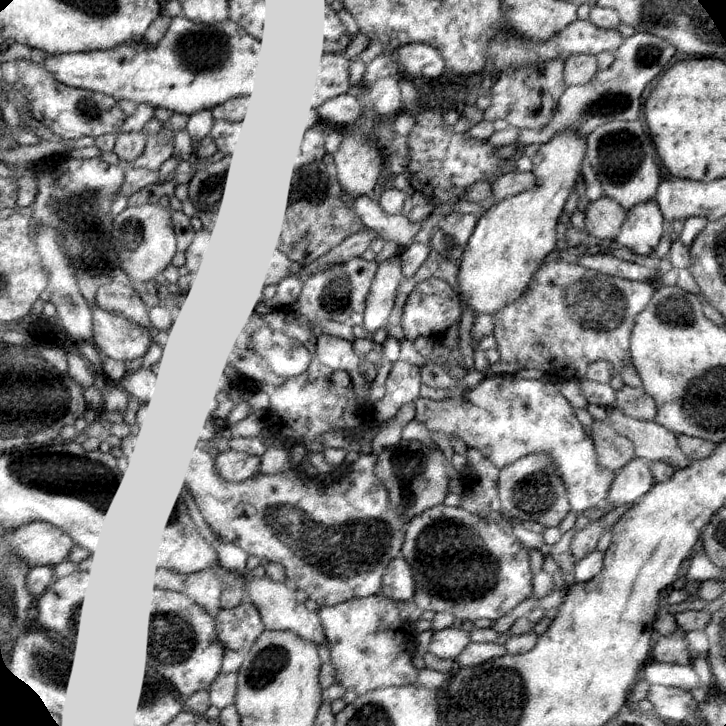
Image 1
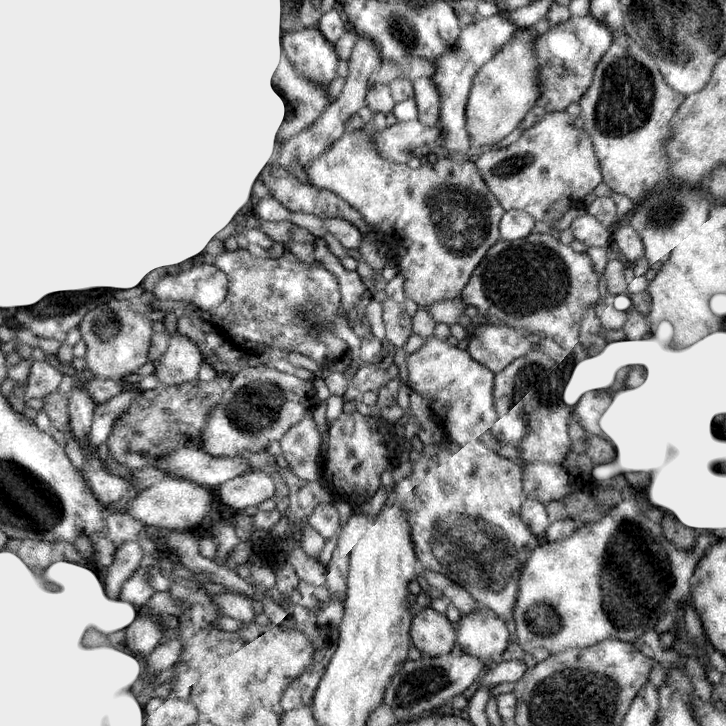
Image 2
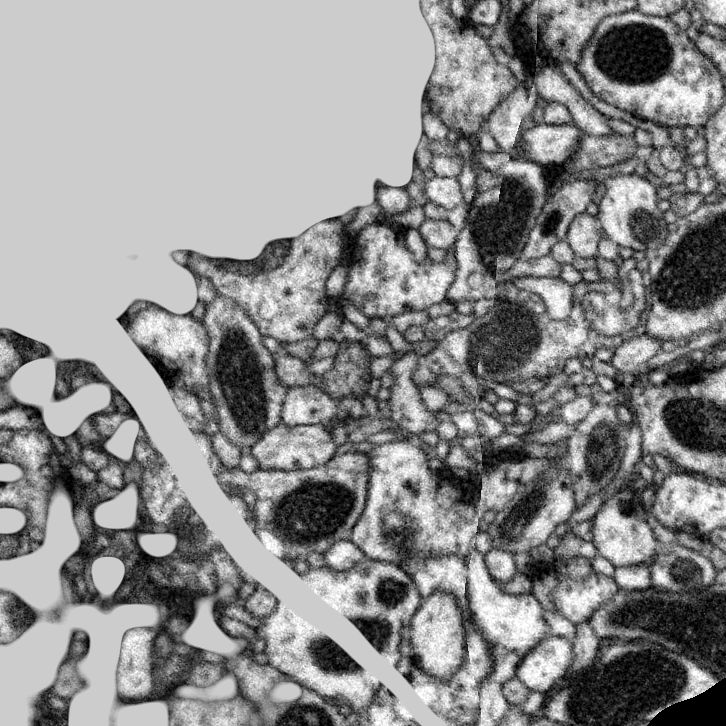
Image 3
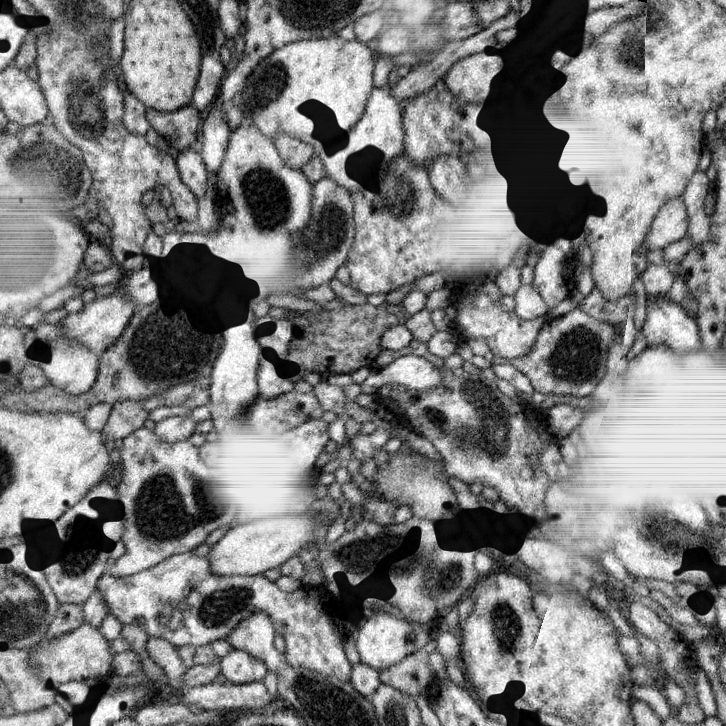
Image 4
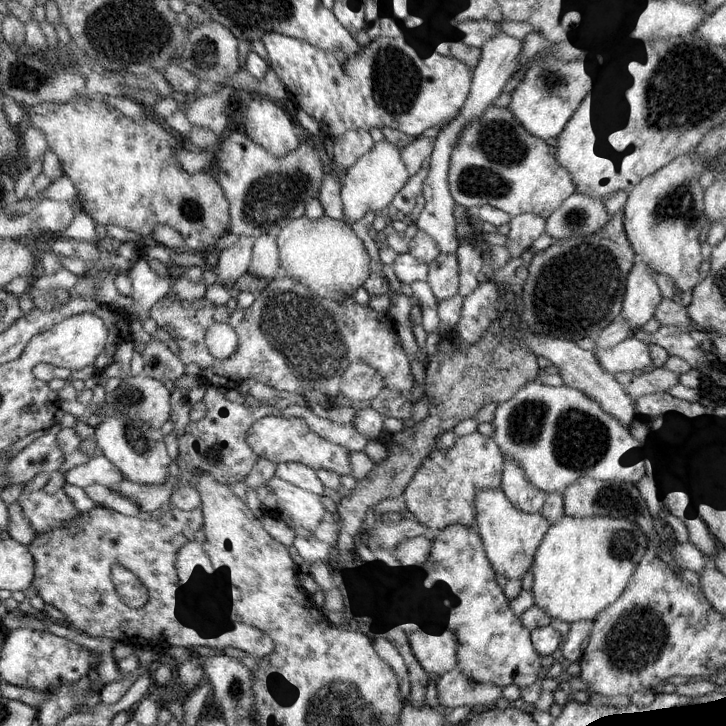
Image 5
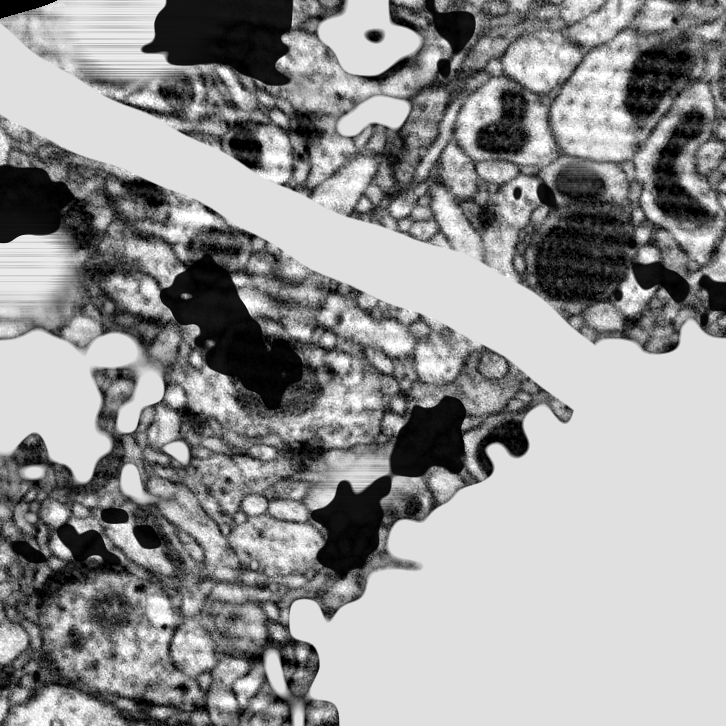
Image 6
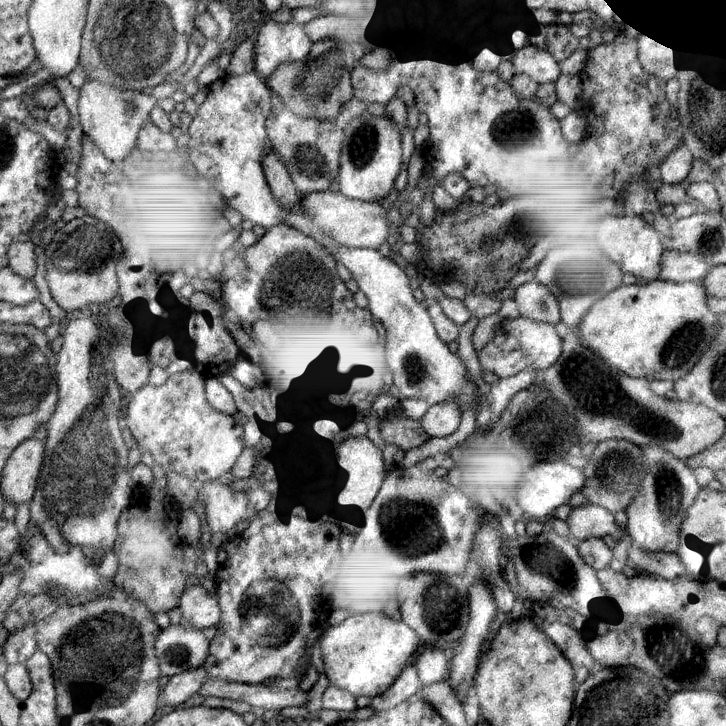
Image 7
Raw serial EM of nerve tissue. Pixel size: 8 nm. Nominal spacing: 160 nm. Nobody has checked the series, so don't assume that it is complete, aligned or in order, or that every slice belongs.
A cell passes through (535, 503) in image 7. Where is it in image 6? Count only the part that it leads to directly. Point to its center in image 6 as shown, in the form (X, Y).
(631, 299)

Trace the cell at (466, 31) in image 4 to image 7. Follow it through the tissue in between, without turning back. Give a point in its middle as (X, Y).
(178, 648)

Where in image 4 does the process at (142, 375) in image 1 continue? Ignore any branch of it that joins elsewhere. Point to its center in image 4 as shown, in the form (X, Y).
(547, 559)

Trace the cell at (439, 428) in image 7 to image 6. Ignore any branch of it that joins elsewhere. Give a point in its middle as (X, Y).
(466, 242)

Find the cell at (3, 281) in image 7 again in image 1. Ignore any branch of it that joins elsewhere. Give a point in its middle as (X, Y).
(399, 229)

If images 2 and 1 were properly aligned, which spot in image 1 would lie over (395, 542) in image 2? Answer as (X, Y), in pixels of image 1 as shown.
(518, 245)

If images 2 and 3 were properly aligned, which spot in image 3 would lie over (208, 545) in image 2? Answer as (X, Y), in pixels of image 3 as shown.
(461, 114)

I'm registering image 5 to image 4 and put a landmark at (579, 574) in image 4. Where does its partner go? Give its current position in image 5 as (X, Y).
(138, 245)

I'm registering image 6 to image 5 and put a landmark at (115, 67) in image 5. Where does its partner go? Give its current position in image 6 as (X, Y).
(98, 83)

